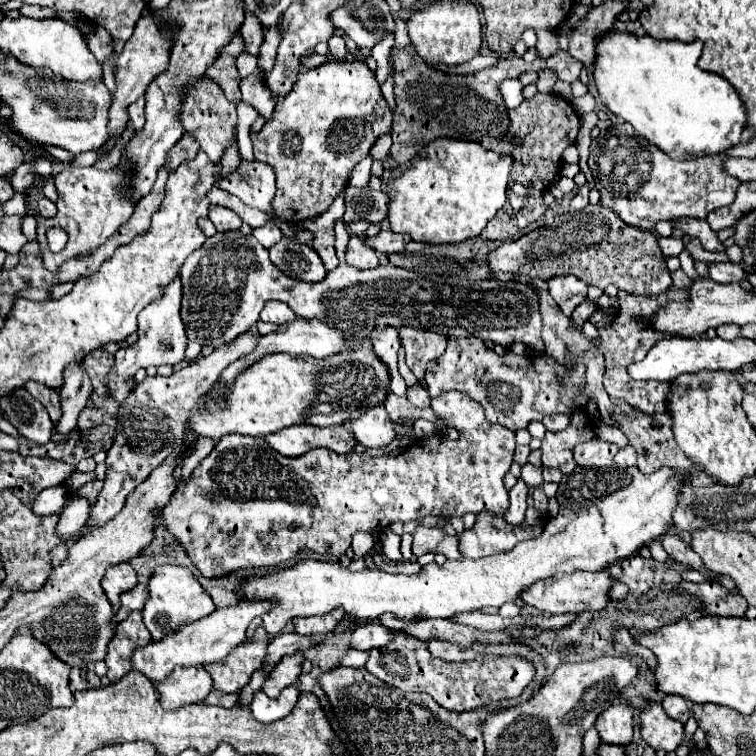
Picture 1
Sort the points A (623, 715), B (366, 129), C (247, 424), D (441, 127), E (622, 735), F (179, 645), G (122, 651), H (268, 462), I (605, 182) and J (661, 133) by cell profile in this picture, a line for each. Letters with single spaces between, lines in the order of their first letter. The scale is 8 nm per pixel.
A E
B
C
D
F
G
H
I
J

